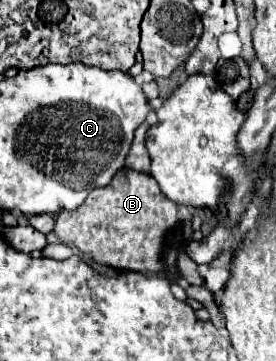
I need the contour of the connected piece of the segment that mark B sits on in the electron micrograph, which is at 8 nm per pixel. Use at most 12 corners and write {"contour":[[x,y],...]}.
{"contour":[[121,169],[55,235],[115,269],[163,273],[177,205]]}

